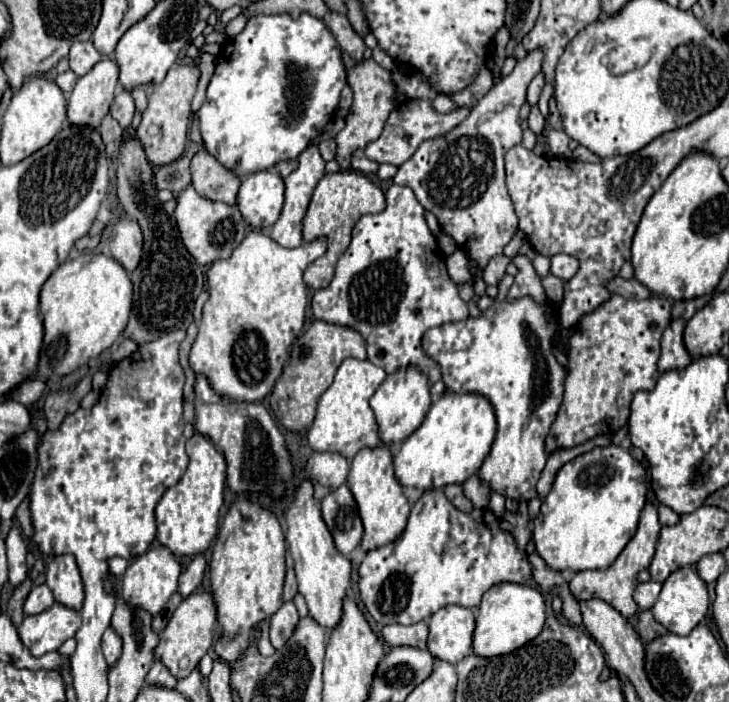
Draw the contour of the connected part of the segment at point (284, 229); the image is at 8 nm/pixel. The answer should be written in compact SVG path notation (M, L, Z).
M308 147L308 151L302 151L298 155L298 169L292 171L284 183L286 183L286 201L284 201L284 209L280 213L280 219L272 225L272 231L270 231L270 237L274 241L278 241L280 245L284 247L300 247L302 245L302 219L306 215L306 209L308 209L308 203L312 199L312 191L314 187L318 185L318 181L324 177L324 165L326 161L320 157L318 153L318 147Z

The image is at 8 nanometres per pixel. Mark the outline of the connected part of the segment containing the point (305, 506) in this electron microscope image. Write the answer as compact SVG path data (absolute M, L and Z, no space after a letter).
M302 479L294 493L294 501L286 509L286 527L286 543L294 557L298 591L308 603L310 617L314 617L322 627L334 629L342 617L342 601L350 589L350 561L338 553L334 545L334 539L320 513L320 501L314 499L310 479Z

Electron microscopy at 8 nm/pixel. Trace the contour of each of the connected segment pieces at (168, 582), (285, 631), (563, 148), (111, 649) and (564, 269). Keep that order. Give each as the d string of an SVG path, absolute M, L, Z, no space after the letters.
M156 547L156 549L150 549L148 553L136 557L126 573L124 573L124 579L122 579L122 597L132 603L132 605L140 605L144 607L150 615L156 615L158 611L164 609L164 605L168 603L168 599L172 597L172 593L176 591L178 587L178 577L182 573L182 563L172 555L170 549L166 547Z
M292 601L280 605L280 609L270 619L270 643L274 645L274 649L280 649L288 641L288 637L294 633L298 625L298 619L300 617Z
M554 129L546 131L546 141L548 141L550 153L554 157L564 157L564 159L570 159L572 157L572 151L568 147L570 139L568 139L568 135L564 131L554 131Z
M106 629L106 633L102 635L102 651L104 651L104 657L108 661L108 665L112 667L116 663L116 659L120 657L120 651L122 651L122 641L120 637L112 631L112 629Z
M554 255L552 257L552 265L550 265L550 273L568 281L570 277L574 277L574 273L578 271L580 263L576 257L570 257L570 255Z

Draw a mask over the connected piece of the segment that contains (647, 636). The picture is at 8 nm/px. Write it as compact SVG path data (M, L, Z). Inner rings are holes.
M650 609L640 611L636 631L638 631L638 635L640 635L642 641L652 641L652 639L658 635L658 623L656 623L656 619L652 617L652 611L650 611Z

